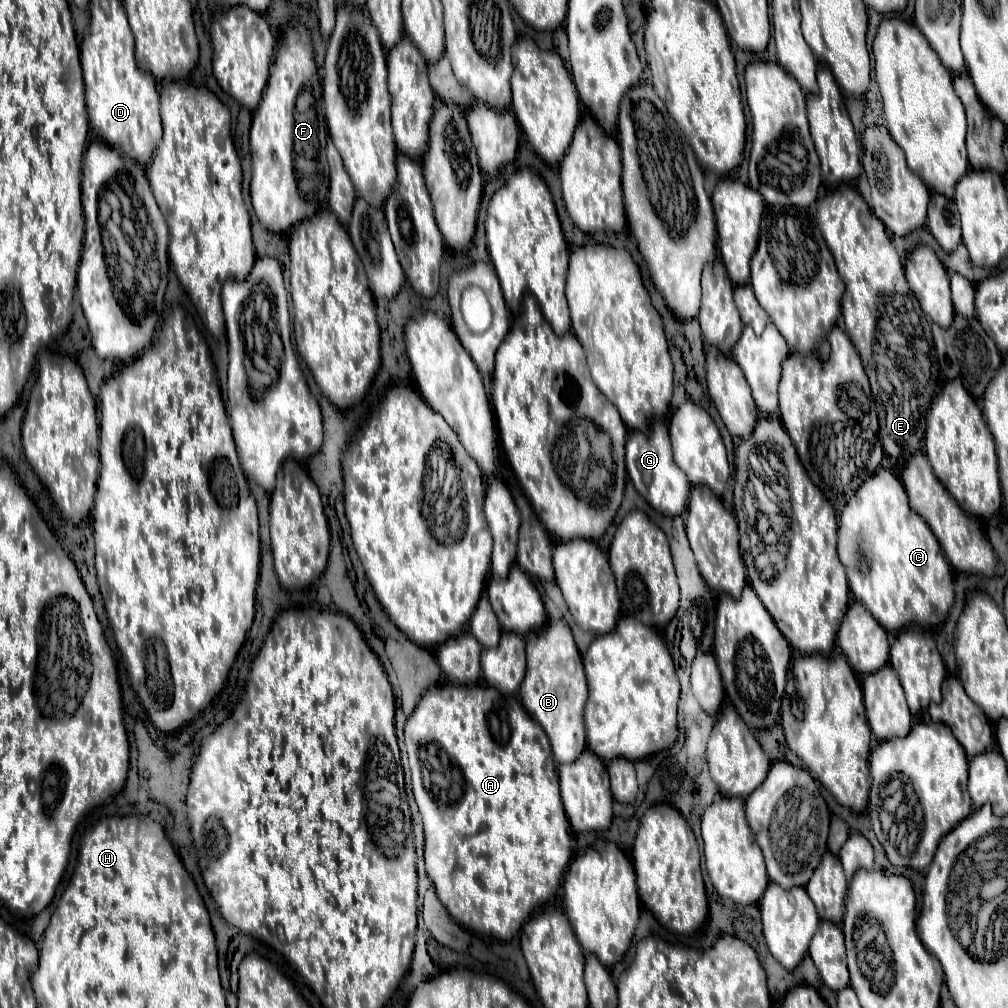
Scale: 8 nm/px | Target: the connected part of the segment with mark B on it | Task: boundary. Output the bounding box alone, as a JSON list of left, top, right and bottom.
[520,620,588,764]

